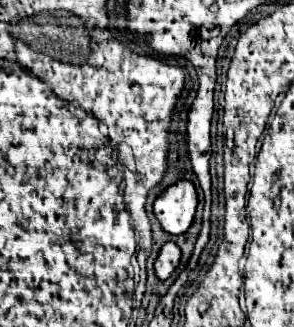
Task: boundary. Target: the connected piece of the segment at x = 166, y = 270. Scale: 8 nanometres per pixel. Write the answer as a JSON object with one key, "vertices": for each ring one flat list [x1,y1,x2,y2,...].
{"vertices":[[166,241,154,261,154,271,156,271,156,277,160,281,168,279,172,275,172,271,178,267,178,261,180,261,180,249,174,241]]}

